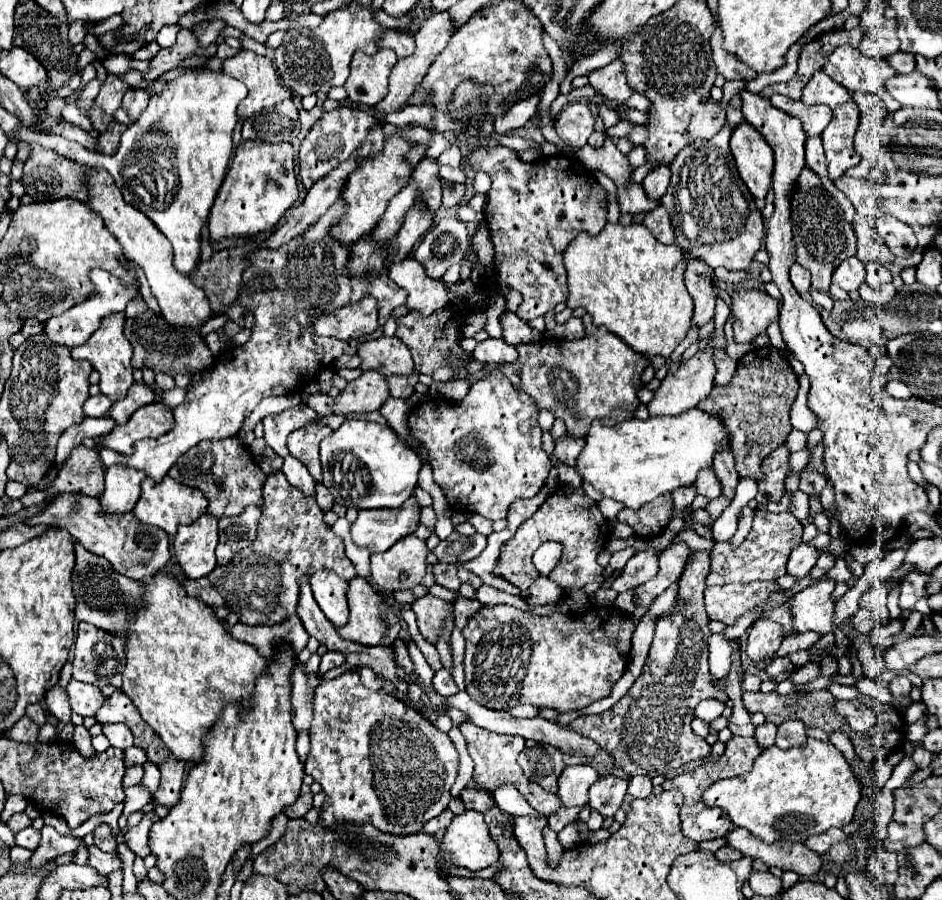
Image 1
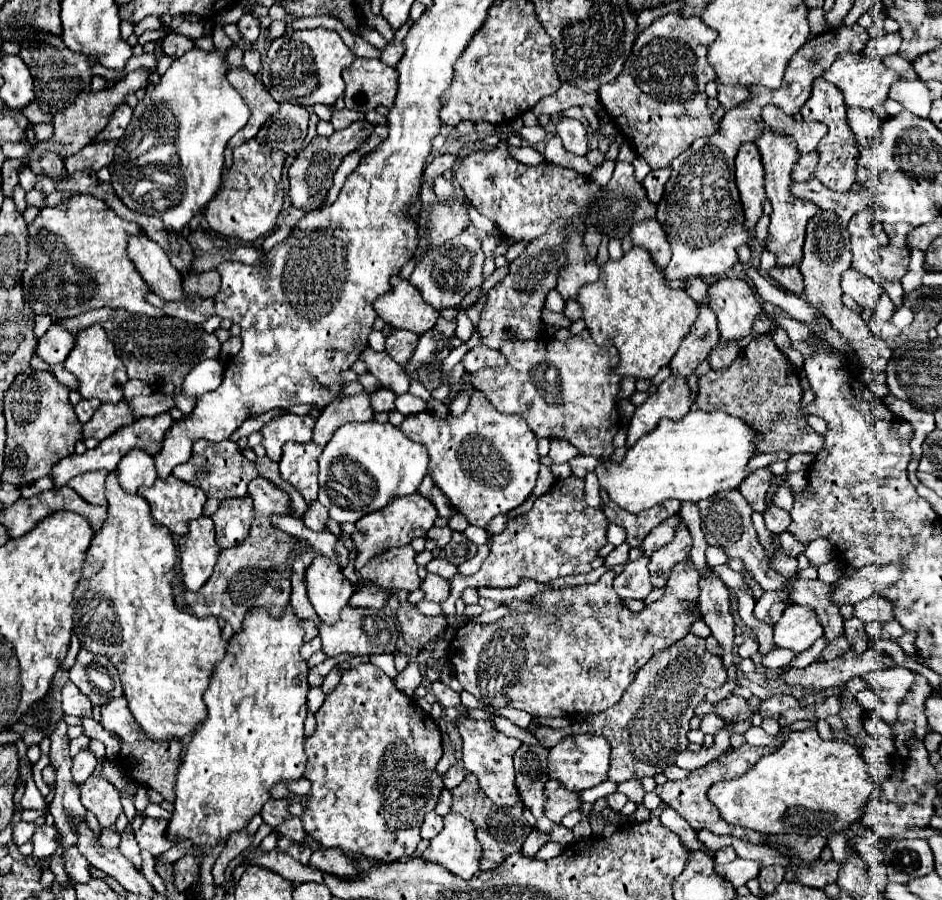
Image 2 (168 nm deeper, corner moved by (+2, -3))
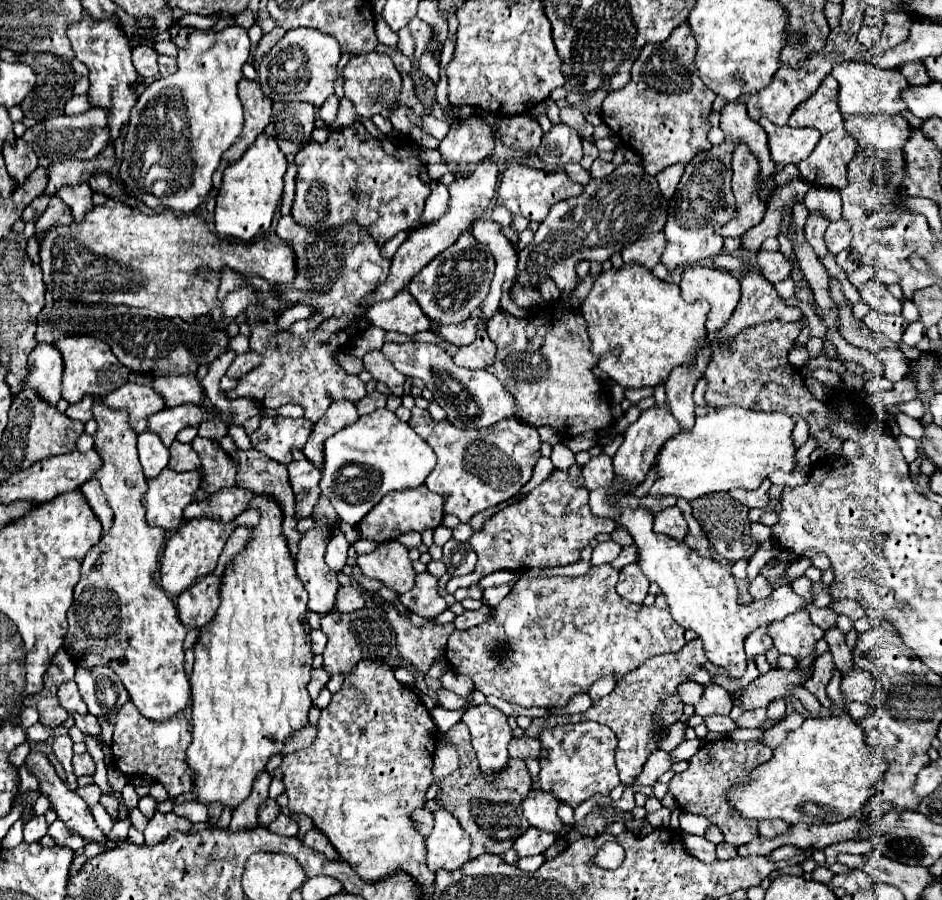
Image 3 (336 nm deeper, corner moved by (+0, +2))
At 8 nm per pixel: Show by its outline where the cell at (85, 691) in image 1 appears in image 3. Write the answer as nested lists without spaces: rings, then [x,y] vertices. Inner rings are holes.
[[[65,682],[59,688],[59,702],[69,714],[87,714],[87,704],[79,696],[79,690],[75,688],[75,682]]]

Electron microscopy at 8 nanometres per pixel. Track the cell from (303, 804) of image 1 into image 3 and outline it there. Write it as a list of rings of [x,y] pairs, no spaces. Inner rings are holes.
[[[267,800],[267,802],[263,802],[261,806],[259,806],[259,824],[261,826],[267,826],[267,824],[271,824],[277,816],[279,816],[279,812],[281,812],[281,808],[279,808],[279,804],[275,802],[275,800]]]

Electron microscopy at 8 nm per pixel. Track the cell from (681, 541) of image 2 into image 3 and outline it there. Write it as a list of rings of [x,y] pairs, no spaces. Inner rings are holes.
[[[671,506],[655,516],[653,530],[659,534],[665,534],[677,542],[683,542],[687,536],[687,522],[685,522],[681,510],[677,506]]]

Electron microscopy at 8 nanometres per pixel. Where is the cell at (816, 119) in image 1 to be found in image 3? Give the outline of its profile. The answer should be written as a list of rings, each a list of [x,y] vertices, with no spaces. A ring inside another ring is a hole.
[[[765,116],[759,118],[759,124],[767,132],[771,158],[779,166],[805,160],[813,152],[815,144],[821,138],[821,132],[815,130],[815,128],[777,126],[769,118],[765,118]]]

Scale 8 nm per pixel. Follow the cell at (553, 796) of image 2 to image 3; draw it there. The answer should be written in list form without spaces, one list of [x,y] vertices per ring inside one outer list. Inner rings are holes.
[[[531,790],[527,800],[523,800],[523,814],[525,814],[525,818],[529,820],[531,826],[537,826],[537,828],[547,830],[547,832],[561,834],[565,824],[561,822],[559,814],[557,814],[559,806],[561,806],[561,802],[555,798],[553,792]]]

